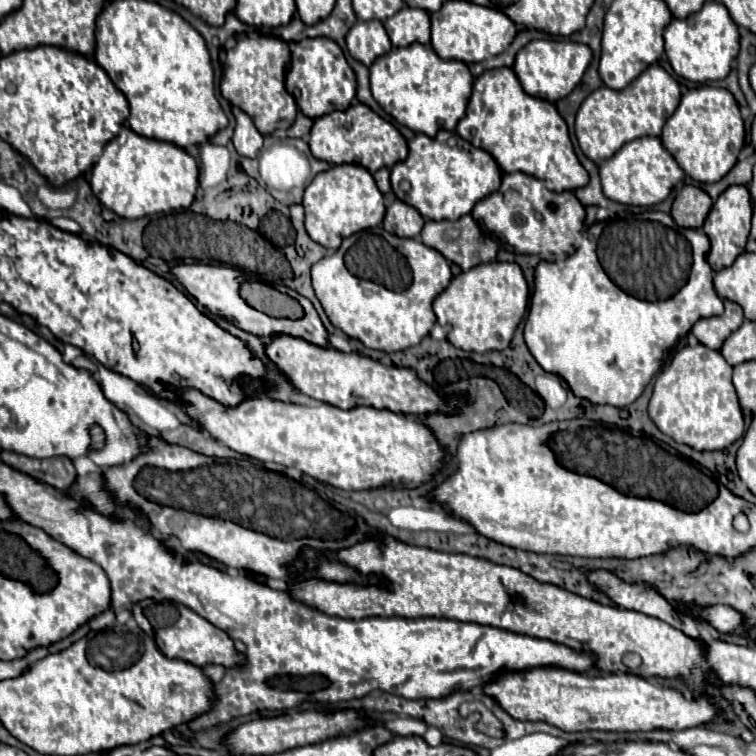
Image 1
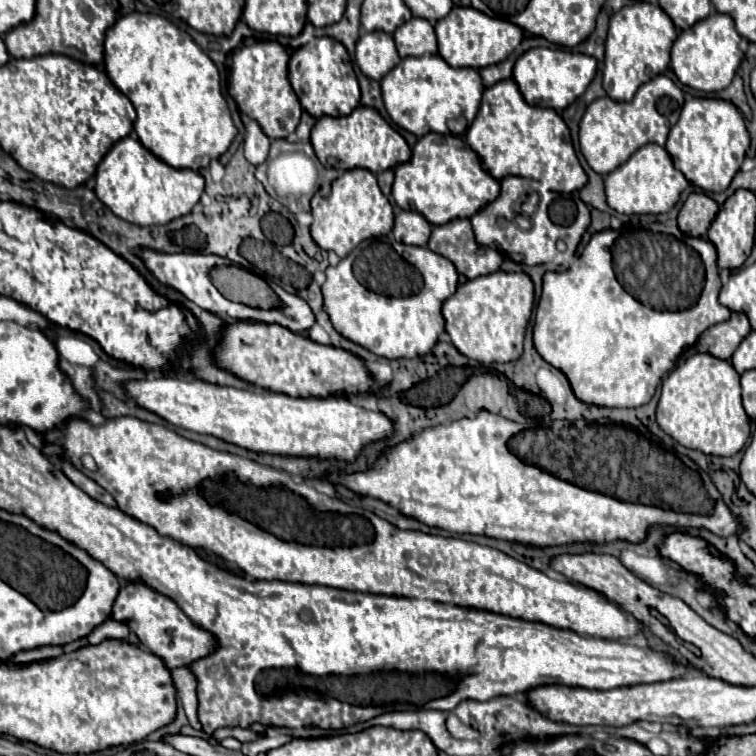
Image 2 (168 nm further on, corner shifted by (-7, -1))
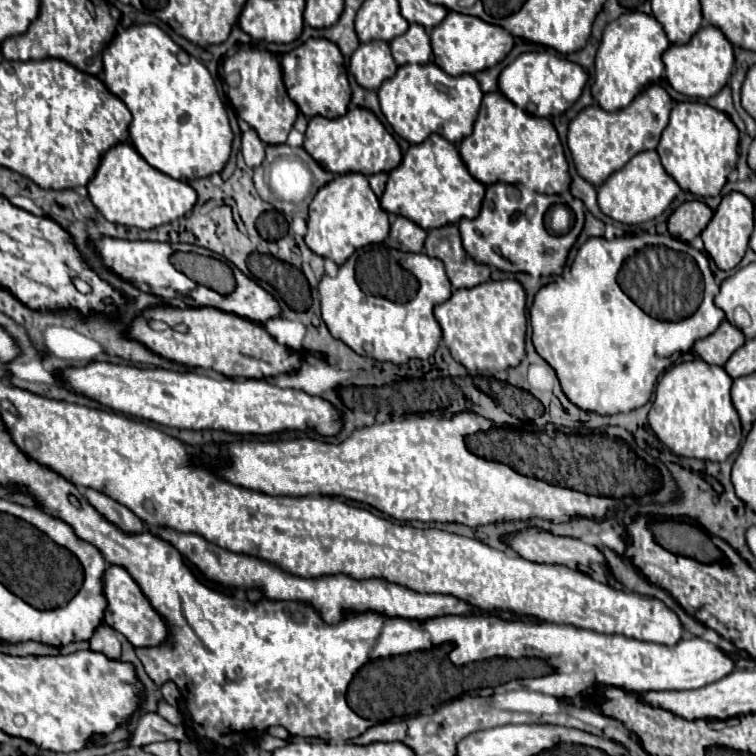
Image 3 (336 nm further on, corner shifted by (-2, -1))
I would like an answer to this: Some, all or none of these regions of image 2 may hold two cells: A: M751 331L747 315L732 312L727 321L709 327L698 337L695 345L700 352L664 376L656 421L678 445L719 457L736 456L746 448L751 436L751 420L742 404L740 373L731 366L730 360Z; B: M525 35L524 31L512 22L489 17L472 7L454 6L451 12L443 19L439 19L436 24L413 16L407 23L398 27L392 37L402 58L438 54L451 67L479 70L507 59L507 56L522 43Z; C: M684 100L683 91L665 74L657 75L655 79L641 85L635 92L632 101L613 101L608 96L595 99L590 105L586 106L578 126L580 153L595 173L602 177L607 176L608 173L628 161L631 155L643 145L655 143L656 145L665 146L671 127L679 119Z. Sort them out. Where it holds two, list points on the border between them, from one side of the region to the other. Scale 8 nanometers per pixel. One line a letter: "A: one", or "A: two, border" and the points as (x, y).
A: two, border (700, 351), (712, 354), (717, 358), (729, 360)
B: two, border (434, 24), (433, 29), (438, 53)
C: one

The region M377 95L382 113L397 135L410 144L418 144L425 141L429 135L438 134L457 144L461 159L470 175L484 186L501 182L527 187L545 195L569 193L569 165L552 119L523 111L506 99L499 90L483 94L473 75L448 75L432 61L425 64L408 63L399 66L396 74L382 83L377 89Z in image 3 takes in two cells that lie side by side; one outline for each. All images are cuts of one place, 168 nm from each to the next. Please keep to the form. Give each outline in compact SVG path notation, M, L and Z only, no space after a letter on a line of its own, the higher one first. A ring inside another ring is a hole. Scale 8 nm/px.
M436 63L399 66L396 74L386 79L377 89L379 105L386 121L394 132L410 144L425 141L429 135L438 134L458 144L470 135L477 119L483 91L473 75L452 76Z
M499 90L483 94L477 119L473 123L470 135L457 144L457 149L468 171L474 179L484 186L494 182L507 183L512 186L523 186L545 195L568 194L571 184L568 161L564 147L558 137L552 119L538 117L523 111L518 105L506 99Z

